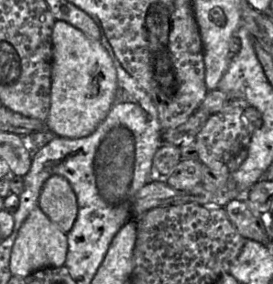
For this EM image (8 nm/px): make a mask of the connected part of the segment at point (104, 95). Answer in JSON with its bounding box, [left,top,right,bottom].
[45,20,117,138]

